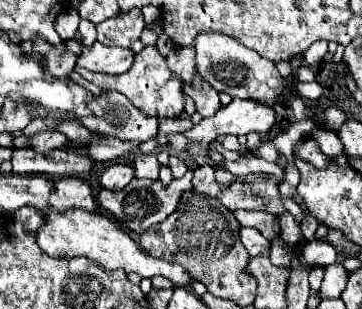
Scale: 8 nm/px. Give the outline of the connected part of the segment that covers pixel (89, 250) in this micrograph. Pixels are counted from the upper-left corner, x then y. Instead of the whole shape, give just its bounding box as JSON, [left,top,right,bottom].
[37,209,195,291]

